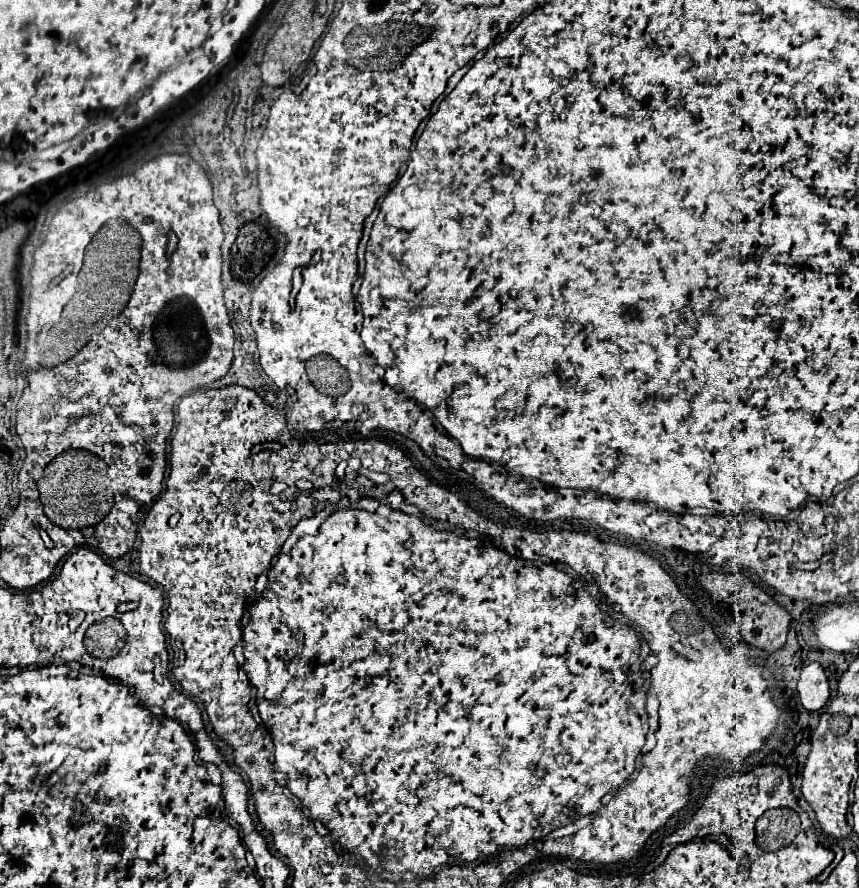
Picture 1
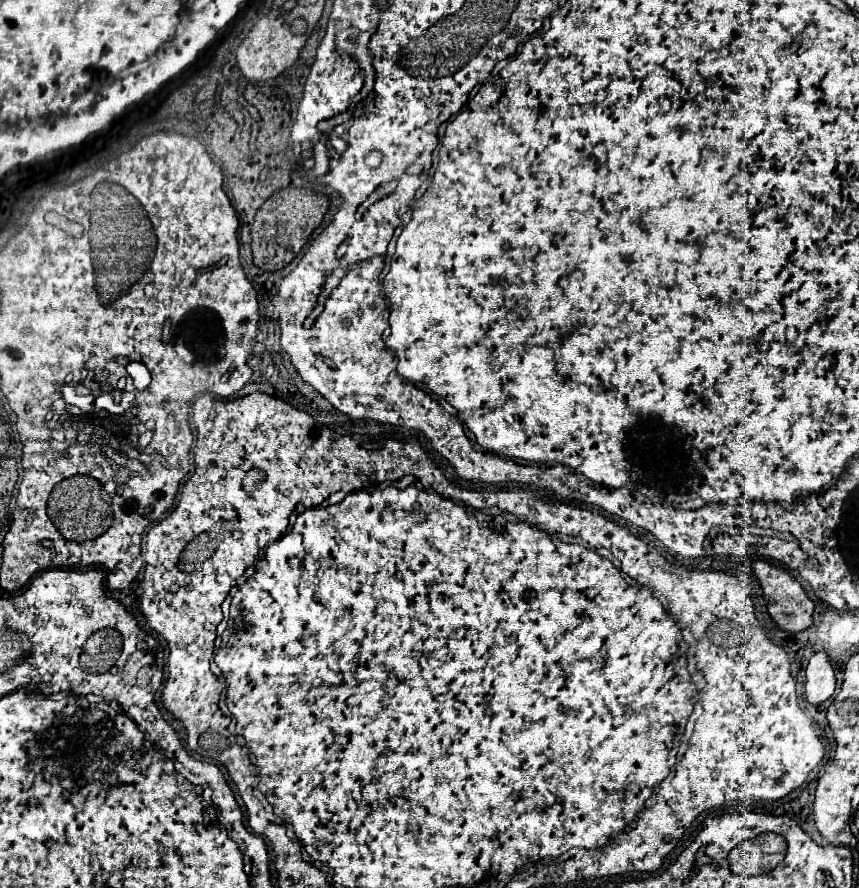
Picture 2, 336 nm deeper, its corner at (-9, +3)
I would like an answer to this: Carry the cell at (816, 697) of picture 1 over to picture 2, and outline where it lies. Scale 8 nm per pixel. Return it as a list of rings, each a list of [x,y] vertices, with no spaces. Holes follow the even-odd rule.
[[[815,653],[807,665],[807,681],[805,695],[811,705],[819,705],[827,701],[835,691],[835,671],[823,653]]]

